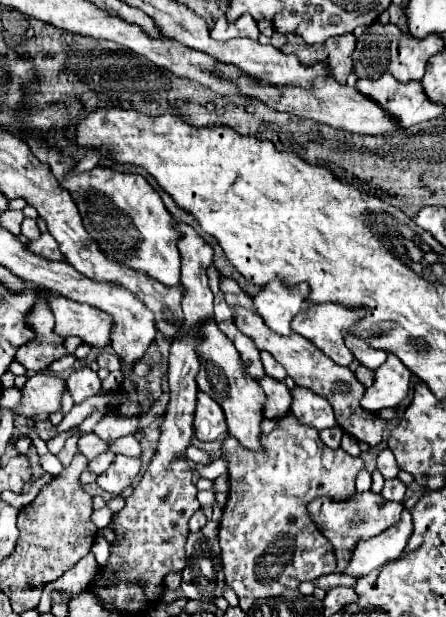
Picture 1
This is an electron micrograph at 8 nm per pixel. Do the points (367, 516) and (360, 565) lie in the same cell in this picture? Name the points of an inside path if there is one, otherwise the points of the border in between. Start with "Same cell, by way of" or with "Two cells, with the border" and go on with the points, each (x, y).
Two cells, with the border (346, 573), (347, 566), (354, 556), (357, 544), (361, 540), (370, 540), (381, 534), (381, 532), (388, 530), (391, 526), (398, 524), (404, 509)

